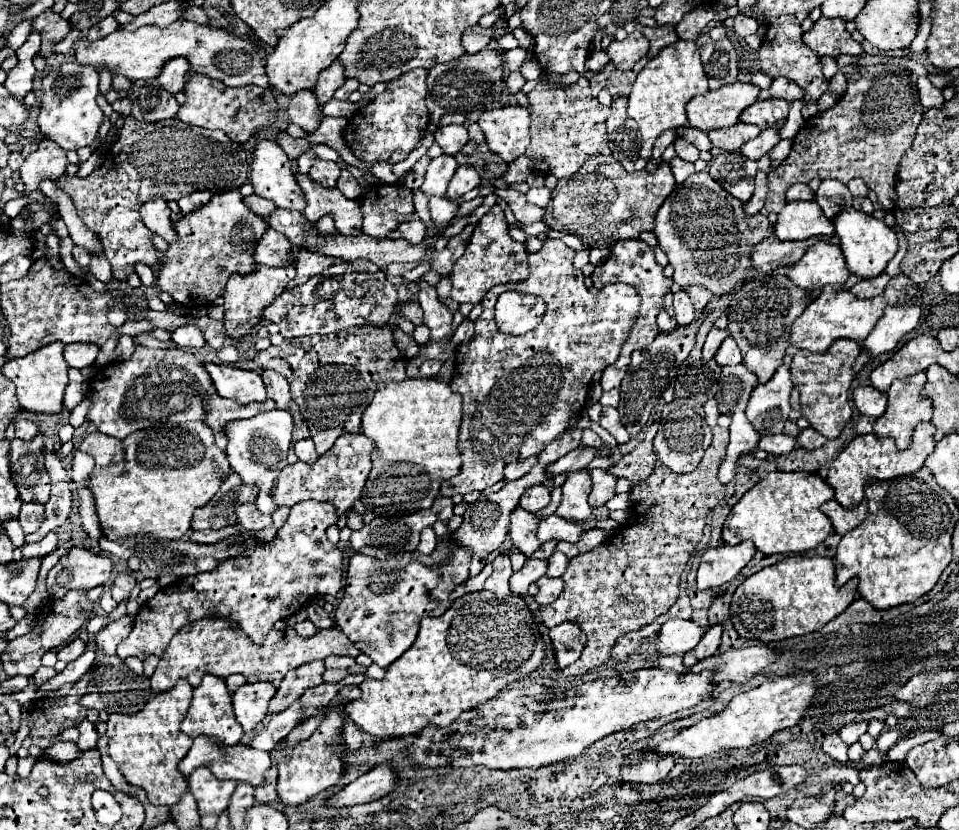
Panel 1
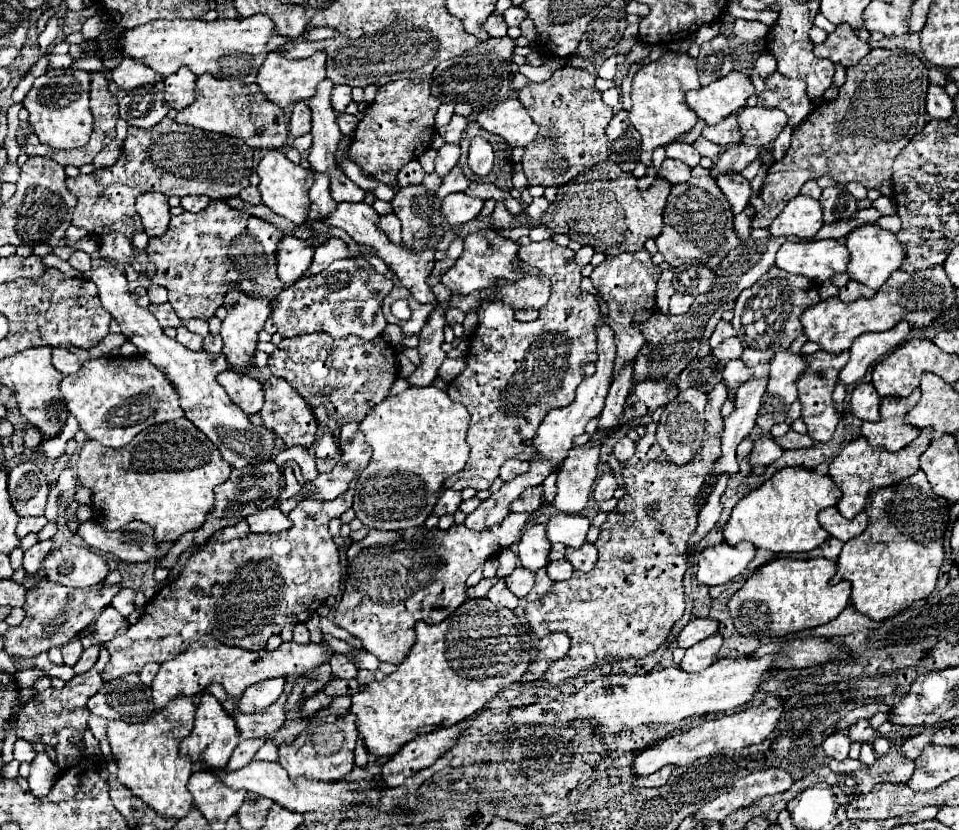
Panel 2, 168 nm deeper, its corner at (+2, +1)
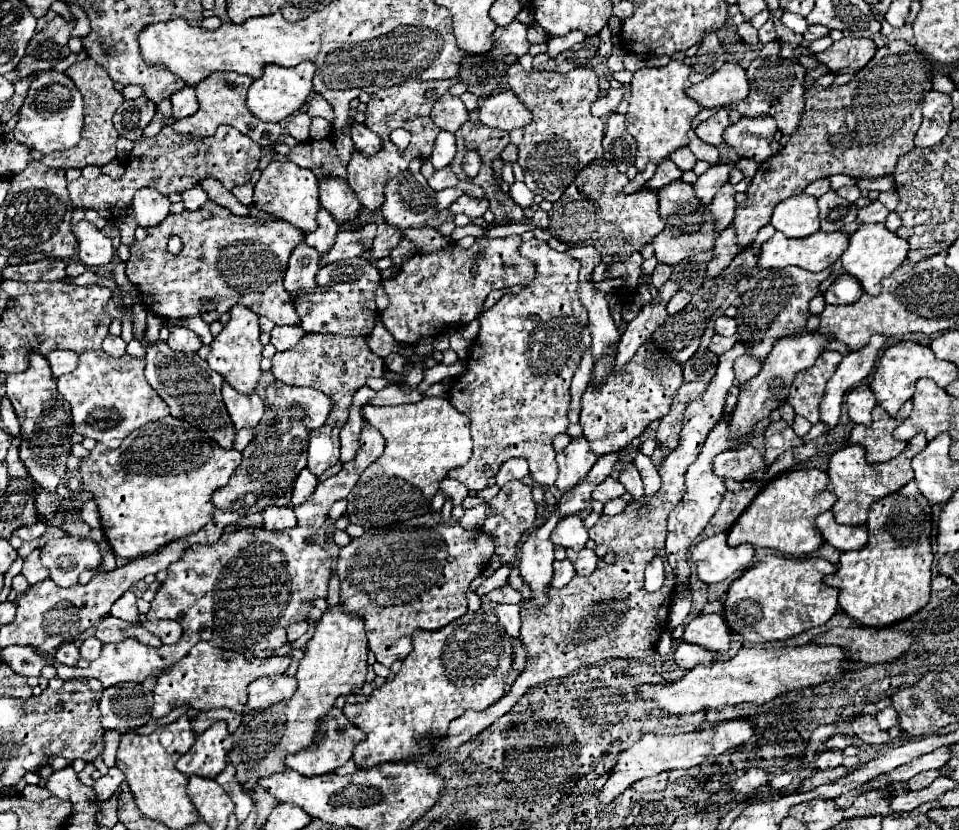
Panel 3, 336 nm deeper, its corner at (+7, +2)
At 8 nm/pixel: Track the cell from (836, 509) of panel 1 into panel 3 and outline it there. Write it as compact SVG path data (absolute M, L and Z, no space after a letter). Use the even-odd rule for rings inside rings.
M832 511L820 513L816 517L816 525L818 525L824 541L834 545L840 551L860 549L868 539L866 525L840 525L840 523L836 523Z

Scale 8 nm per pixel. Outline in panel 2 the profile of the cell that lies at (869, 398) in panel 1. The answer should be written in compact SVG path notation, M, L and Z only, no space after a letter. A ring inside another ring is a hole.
M859 384L851 394L851 410L861 420L877 422L879 404L881 404L881 396L875 392L875 388L871 384Z

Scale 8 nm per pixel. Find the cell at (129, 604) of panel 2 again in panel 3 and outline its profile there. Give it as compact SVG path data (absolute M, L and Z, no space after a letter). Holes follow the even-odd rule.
M126 591L110 609L112 617L118 617L128 623L138 623L138 609L136 609L136 595L132 591Z

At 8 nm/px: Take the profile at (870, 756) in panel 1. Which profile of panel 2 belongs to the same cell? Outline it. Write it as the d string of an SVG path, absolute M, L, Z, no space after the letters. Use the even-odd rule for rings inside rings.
M847 758L847 760L843 760L843 762L831 760L831 762L829 762L829 768L831 768L833 772L855 772L855 770L863 768L863 764L861 764L859 760L851 760L851 758Z

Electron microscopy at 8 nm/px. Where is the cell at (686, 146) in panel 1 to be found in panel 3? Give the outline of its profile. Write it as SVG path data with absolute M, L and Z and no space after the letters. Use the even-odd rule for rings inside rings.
M678 147L676 151L670 153L670 159L672 159L672 161L674 161L682 171L692 169L694 163L696 163L696 157L692 155L692 151L690 151L688 147Z

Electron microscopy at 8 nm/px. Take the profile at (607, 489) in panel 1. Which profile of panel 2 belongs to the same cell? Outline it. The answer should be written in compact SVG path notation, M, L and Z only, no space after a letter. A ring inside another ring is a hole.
M611 472L603 474L597 484L595 484L595 490L593 490L593 498L597 502L603 502L603 500L611 500L613 498L613 492L617 490L617 480Z

